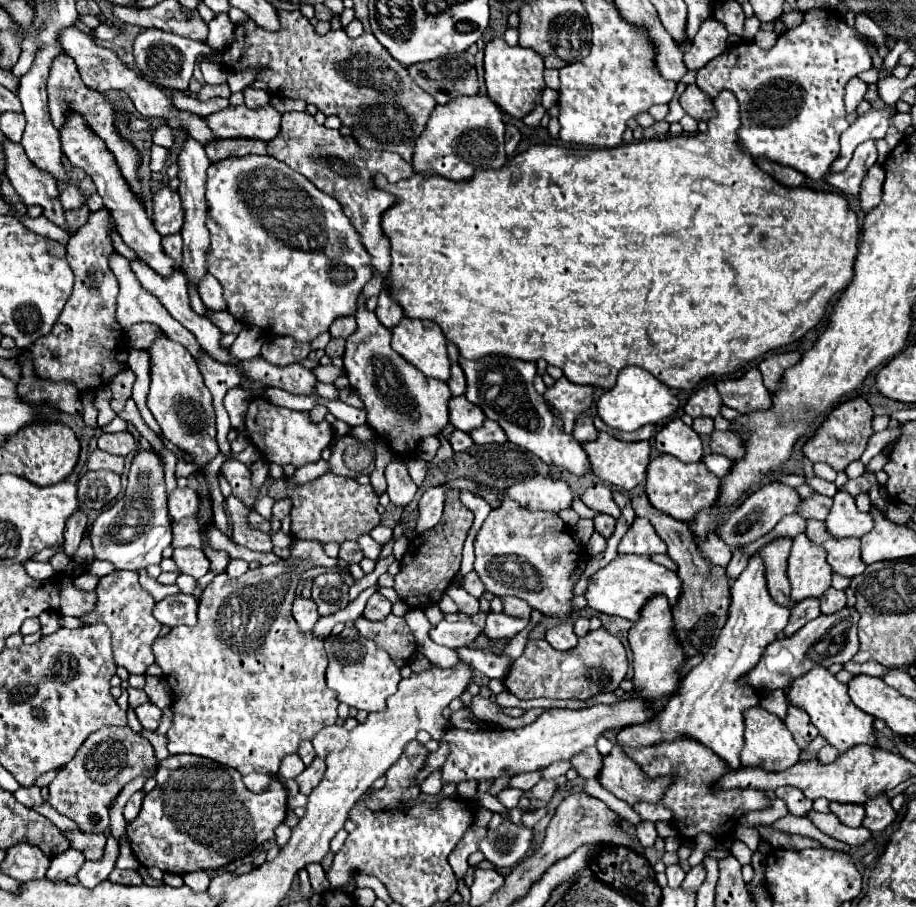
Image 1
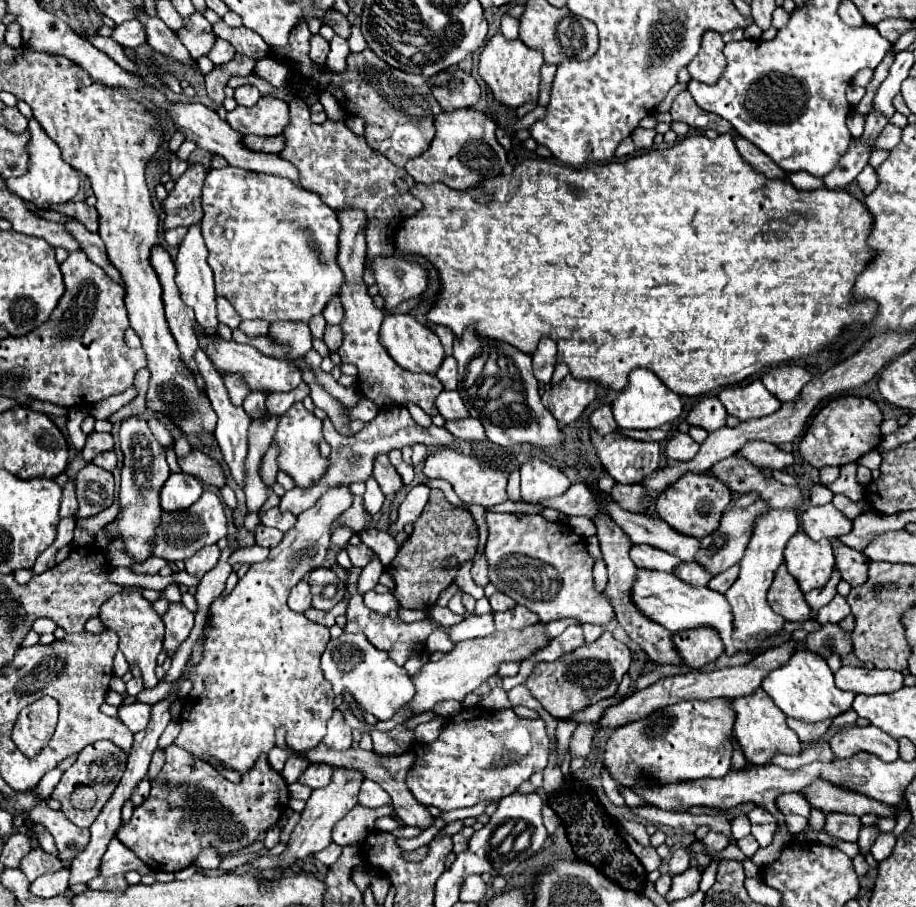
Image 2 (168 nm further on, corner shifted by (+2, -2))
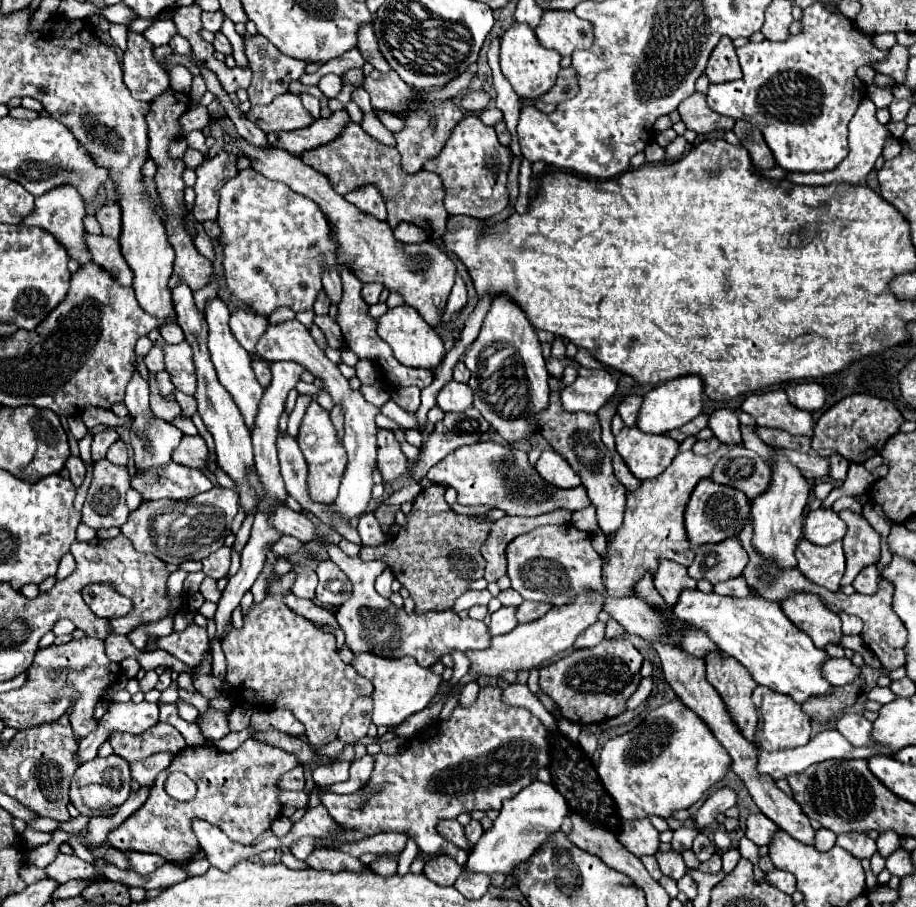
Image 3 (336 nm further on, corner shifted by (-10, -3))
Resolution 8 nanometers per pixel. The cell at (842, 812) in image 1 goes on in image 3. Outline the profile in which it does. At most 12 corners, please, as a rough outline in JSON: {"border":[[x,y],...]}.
{"border":[[859,831],[837,835],[837,845],[857,859],[877,851],[875,841]]}

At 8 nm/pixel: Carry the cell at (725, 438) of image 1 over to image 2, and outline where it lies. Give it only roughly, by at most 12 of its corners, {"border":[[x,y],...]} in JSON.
{"border":[[763,440],[747,442],[739,454],[757,468],[785,470],[793,454]]}

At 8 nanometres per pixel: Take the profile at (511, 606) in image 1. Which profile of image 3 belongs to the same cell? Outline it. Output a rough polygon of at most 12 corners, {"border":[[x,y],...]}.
{"border":[[513,589],[501,591],[497,599],[503,605],[519,607],[523,597],[517,595]]}

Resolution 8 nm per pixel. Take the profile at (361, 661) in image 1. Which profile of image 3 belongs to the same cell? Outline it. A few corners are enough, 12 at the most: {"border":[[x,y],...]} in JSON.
{"border":[[353,655],[373,683],[373,723],[401,725],[441,683],[411,657]]}

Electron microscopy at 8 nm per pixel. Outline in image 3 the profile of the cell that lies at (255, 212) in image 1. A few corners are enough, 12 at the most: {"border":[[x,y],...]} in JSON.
{"border":[[239,171],[219,191],[229,291],[311,311],[335,231],[319,205]]}

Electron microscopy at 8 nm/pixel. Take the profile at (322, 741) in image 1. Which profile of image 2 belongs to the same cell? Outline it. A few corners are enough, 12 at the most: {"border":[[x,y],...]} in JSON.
{"border":[[339,708],[327,724],[323,742],[335,750],[353,744],[353,730]]}

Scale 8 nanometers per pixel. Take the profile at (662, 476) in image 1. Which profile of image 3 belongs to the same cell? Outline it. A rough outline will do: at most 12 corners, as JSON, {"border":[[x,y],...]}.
{"border":[[701,479],[685,509],[693,547],[739,535],[749,499]]}

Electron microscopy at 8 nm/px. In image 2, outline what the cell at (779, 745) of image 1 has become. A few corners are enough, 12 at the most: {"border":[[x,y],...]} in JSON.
{"border":[[763,688],[733,700],[735,738],[761,766],[799,754],[787,716]]}

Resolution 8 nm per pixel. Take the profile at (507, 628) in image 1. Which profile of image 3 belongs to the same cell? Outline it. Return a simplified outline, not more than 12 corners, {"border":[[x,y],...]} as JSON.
{"border":[[523,601],[517,607],[517,621],[529,623],[543,617],[551,603]]}

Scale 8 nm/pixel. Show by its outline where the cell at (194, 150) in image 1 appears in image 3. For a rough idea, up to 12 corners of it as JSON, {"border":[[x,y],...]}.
{"border":[[207,299],[217,377],[251,429],[263,389],[229,329],[229,307]]}

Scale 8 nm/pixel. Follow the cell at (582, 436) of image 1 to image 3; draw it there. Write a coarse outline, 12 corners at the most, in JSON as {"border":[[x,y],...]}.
{"border":[[627,397],[619,403],[617,415],[627,427],[635,423],[641,397]]}

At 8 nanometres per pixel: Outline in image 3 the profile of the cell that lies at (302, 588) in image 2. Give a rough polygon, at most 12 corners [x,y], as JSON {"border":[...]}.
{"border":[[299,565],[293,595],[315,599],[317,575],[311,567]]}

